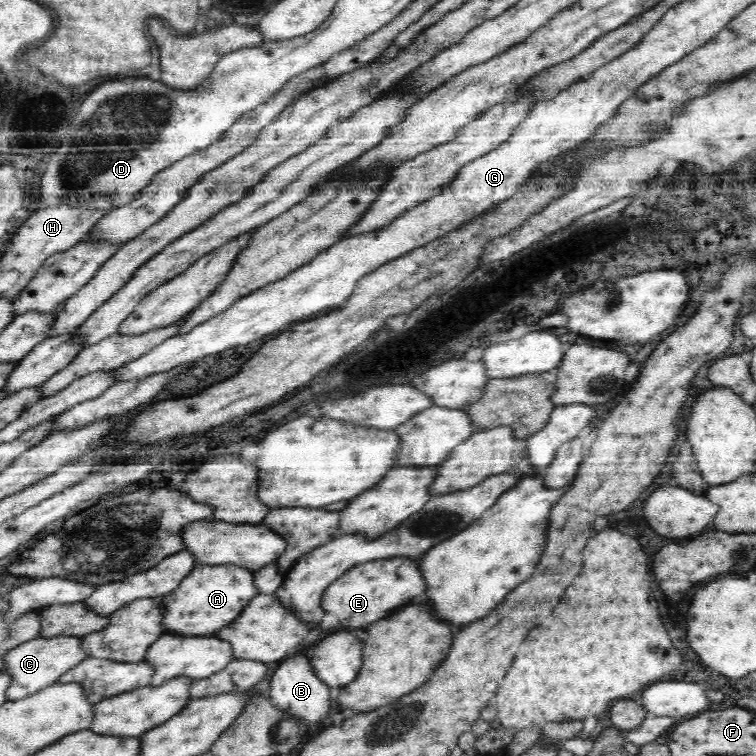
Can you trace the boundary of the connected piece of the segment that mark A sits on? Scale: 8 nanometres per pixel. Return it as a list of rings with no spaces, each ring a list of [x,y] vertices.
[[[197,563],[183,578],[182,584],[160,600],[160,604],[164,606],[160,623],[167,634],[214,636],[219,628],[229,625],[258,593],[252,571],[234,564],[227,566]]]

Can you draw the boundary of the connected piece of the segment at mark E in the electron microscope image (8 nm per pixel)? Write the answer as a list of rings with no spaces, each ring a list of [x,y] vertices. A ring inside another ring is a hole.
[[[408,558],[374,560],[349,568],[338,580],[327,585],[323,594],[320,608],[332,612],[344,626],[360,628],[388,616],[394,608],[412,604],[414,598],[422,596],[422,574],[418,572],[418,564]]]

